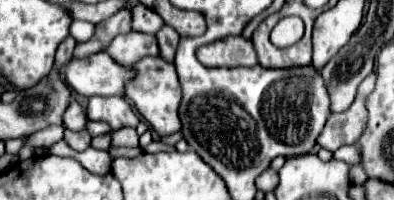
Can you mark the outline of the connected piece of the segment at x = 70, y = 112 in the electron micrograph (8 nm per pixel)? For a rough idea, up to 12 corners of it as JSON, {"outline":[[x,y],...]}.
{"outline":[[76,101],[64,111],[64,127],[80,131],[86,115]]}

